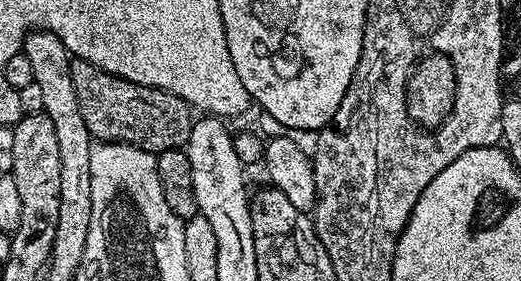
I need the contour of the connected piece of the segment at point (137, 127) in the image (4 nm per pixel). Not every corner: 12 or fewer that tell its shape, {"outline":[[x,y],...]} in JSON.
{"outline":[[71,60],[92,140],[186,148],[195,119],[174,90]]}

